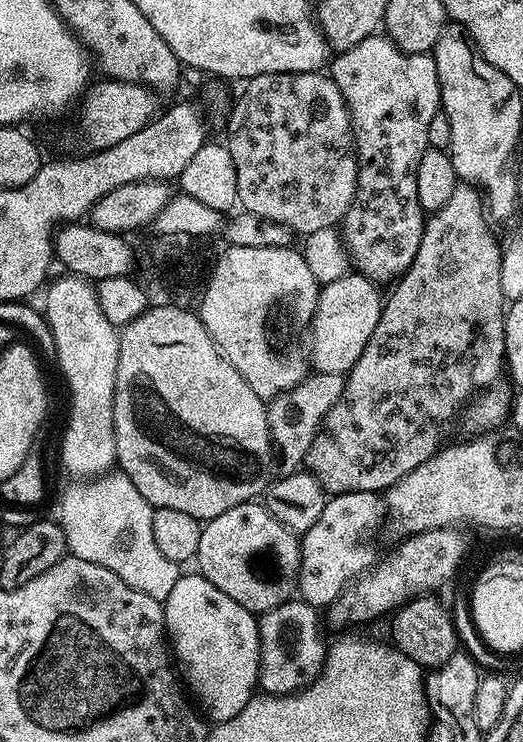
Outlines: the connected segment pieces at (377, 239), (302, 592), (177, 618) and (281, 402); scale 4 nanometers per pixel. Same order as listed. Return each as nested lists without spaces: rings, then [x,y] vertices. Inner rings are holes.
[[[377,34],[362,38],[362,42],[358,42],[358,46],[350,46],[350,50],[335,53],[330,60],[330,75],[332,81],[338,86],[352,119],[352,141],[356,143],[356,165],[360,168],[356,179],[356,193],[352,199],[352,205],[342,221],[342,239],[351,259],[354,261],[355,271],[359,275],[377,282],[383,282],[383,280],[392,282],[403,276],[404,271],[410,266],[410,262],[414,262],[414,254],[418,254],[418,246],[422,242],[422,234],[424,233],[426,213],[418,202],[418,162],[422,162],[422,154],[429,148],[428,131],[430,130],[430,121],[433,120],[436,112],[441,111],[438,70],[434,66],[429,53],[410,54],[409,52],[403,52],[393,40],[388,39],[387,35]]]
[[[337,492],[329,495],[322,506],[322,514],[310,530],[300,536],[300,582],[299,595],[317,610],[327,609],[328,605],[344,593],[353,580],[360,579],[369,568],[376,567],[376,535],[386,524],[386,500],[379,492]]]
[[[181,574],[178,582],[174,582],[174,590],[170,590],[162,603],[164,630],[195,703],[213,725],[234,718],[252,700],[260,682],[257,617],[199,574]]]
[[[316,372],[309,375],[298,386],[286,390],[282,395],[275,396],[267,401],[268,429],[272,435],[272,443],[284,455],[288,466],[300,466],[308,459],[308,451],[326,418],[330,414],[330,406],[342,398],[344,389],[345,373],[330,374],[329,372]]]

